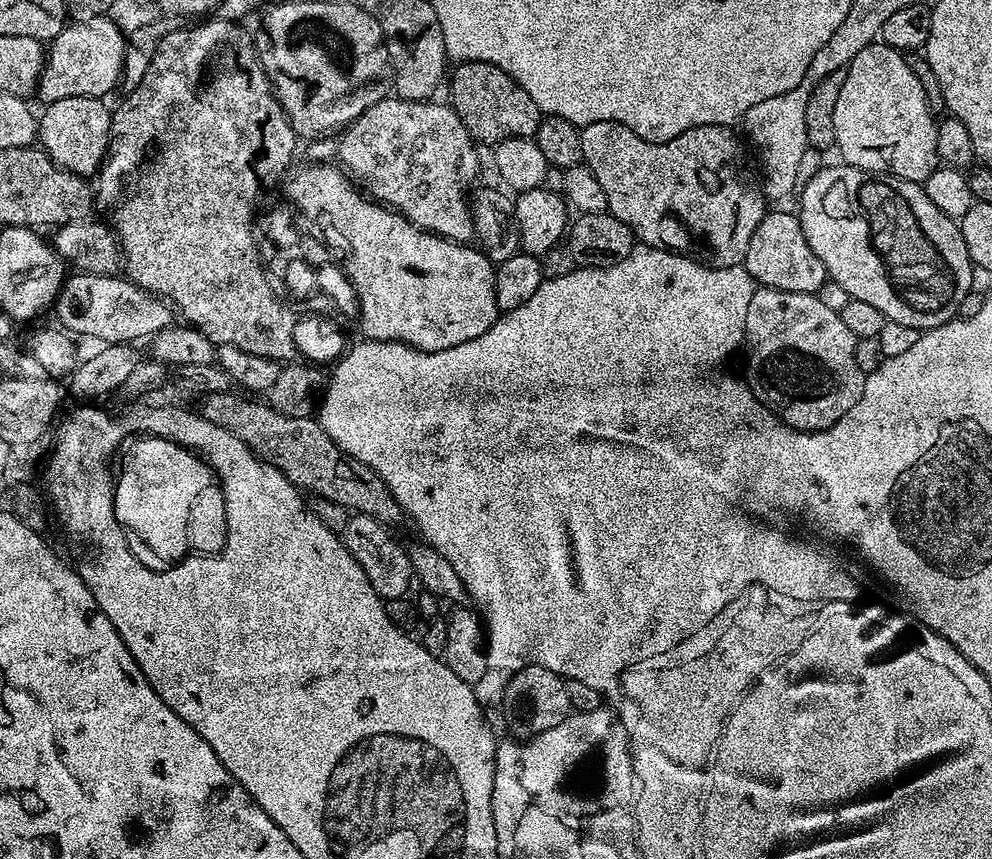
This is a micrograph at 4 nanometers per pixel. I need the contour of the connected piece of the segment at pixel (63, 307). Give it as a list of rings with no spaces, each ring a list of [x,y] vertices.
[[[85,274],[69,275],[56,295],[54,313],[69,333],[77,337],[89,336],[100,340],[101,345],[129,344],[147,341],[164,328],[173,327],[174,309],[163,296],[155,296],[139,288],[133,280],[123,275],[95,276]]]

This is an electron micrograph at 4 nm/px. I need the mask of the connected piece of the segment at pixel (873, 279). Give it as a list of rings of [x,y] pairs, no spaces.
[[[843,162],[835,163],[829,168],[822,169],[821,172],[814,173],[808,181],[805,179],[798,192],[798,197],[800,196],[798,215],[802,234],[806,234],[806,242],[810,242],[810,250],[814,250],[814,254],[818,254],[818,258],[822,258],[822,266],[828,271],[828,279],[838,282],[838,286],[844,287],[849,298],[858,302],[867,302],[869,306],[875,306],[878,310],[882,310],[885,321],[893,320],[902,326],[921,330],[937,328],[948,323],[957,315],[962,298],[966,298],[968,292],[973,291],[974,288],[974,284],[972,284],[974,265],[966,250],[966,242],[962,242],[959,223],[951,220],[946,214],[942,214],[942,210],[938,210],[938,206],[934,206],[934,202],[930,202],[930,198],[926,198],[923,187],[917,181],[867,172]]]

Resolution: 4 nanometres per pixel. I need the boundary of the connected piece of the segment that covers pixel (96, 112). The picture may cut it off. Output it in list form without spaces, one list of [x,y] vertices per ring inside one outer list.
[[[71,96],[47,105],[38,120],[38,144],[58,166],[92,178],[99,173],[112,138],[112,112],[103,99],[94,96]]]

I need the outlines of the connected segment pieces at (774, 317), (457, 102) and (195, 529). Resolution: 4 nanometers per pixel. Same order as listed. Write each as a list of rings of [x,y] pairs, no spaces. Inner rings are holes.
[[[757,287],[754,298],[750,298],[744,323],[742,351],[748,355],[747,383],[752,393],[791,428],[821,432],[834,426],[834,422],[862,398],[865,375],[855,361],[856,341],[856,336],[842,323],[839,312],[828,309],[819,295]]]
[[[473,60],[457,63],[453,68],[456,69],[450,72],[450,103],[473,140],[481,145],[495,146],[506,138],[535,137],[542,119],[540,107],[534,98],[530,98],[530,94],[526,94],[526,90],[522,90],[522,86],[518,86],[518,82],[514,82],[514,78],[510,78],[510,74],[490,62]]]
[[[144,434],[133,439],[127,448],[128,453],[120,464],[120,472],[118,468],[112,494],[114,514],[121,526],[135,539],[137,536],[142,543],[148,544],[149,550],[156,556],[168,556],[171,552],[180,556],[188,551],[211,554],[222,551],[228,540],[228,507],[224,505],[224,489],[208,462],[201,460],[195,451],[166,436]]]

